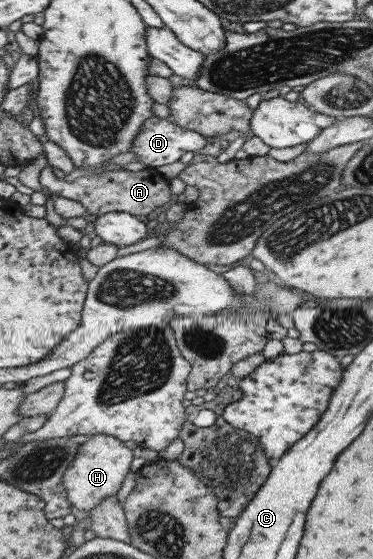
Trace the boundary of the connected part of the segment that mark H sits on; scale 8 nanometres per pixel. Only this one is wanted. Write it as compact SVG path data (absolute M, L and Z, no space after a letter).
M104 434L88 435L87 442L79 447L78 454L62 474L61 483L68 503L78 510L88 511L105 499L114 497L120 490L120 484L129 471L132 460L131 450L116 438Z

